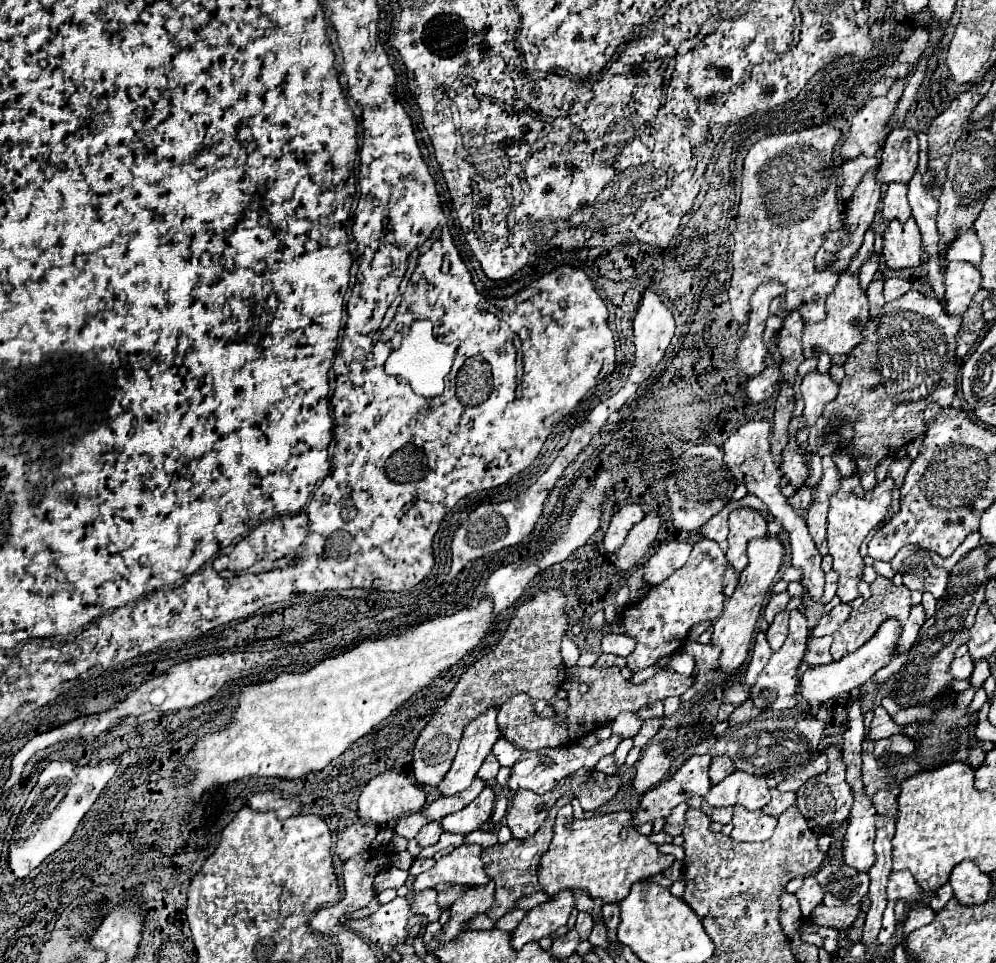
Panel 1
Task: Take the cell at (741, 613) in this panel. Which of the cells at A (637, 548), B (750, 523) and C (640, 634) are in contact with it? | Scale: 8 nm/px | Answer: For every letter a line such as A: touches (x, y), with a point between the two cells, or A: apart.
A: apart
B: touches (746, 550)
C: touches (722, 611)

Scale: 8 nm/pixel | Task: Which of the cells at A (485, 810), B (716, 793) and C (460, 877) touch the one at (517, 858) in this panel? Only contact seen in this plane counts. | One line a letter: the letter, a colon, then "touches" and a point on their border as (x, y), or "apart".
A: apart
B: apart
C: touches (483, 865)

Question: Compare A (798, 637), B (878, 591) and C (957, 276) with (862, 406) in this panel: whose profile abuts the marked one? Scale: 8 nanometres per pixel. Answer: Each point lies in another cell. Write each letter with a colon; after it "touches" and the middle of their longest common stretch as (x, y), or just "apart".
A: apart
B: apart
C: touches (948, 313)

